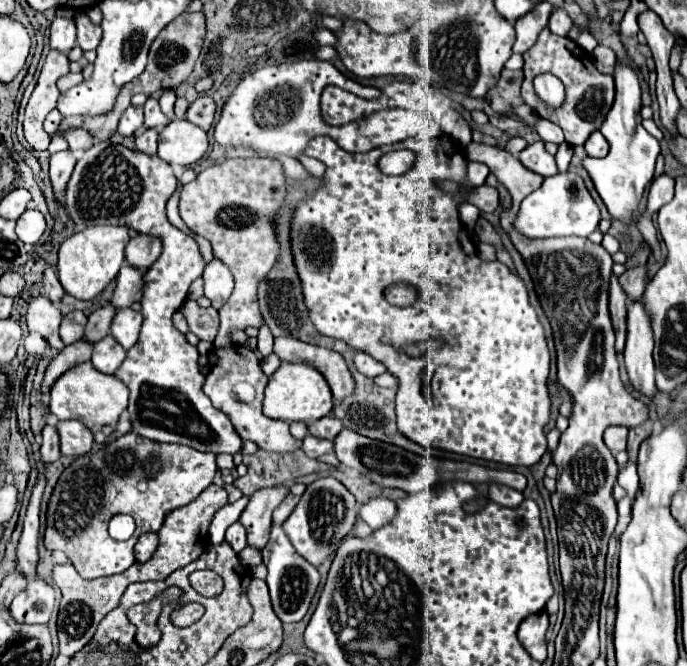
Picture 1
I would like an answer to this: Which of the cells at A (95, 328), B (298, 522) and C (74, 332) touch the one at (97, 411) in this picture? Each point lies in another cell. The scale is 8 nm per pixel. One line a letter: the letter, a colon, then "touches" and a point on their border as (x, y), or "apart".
A: apart
B: apart
C: apart

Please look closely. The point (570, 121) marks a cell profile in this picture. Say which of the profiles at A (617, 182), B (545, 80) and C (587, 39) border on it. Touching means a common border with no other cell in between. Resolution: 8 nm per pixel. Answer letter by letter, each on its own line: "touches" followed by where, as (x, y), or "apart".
A: touches (611, 104)
B: touches (540, 97)
C: touches (582, 47)

